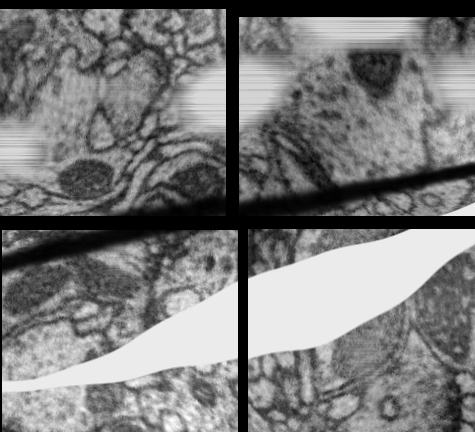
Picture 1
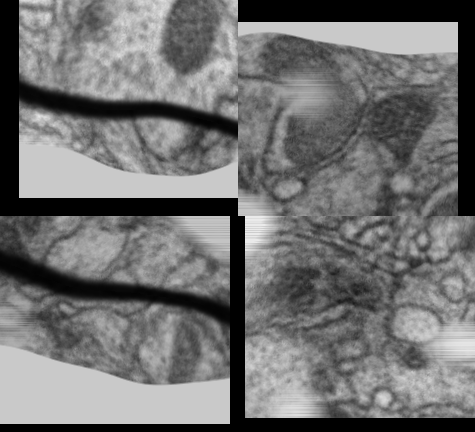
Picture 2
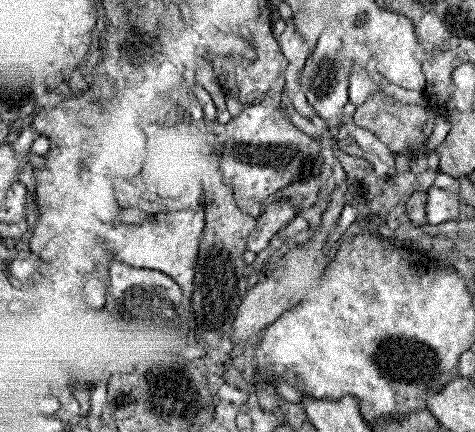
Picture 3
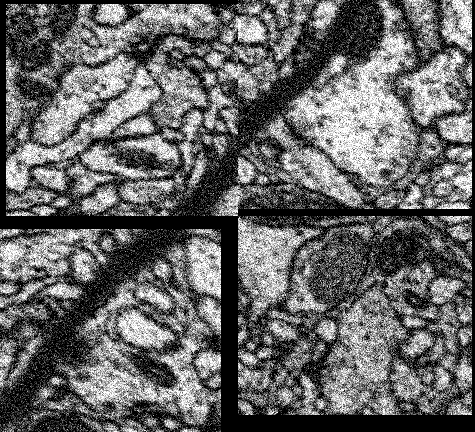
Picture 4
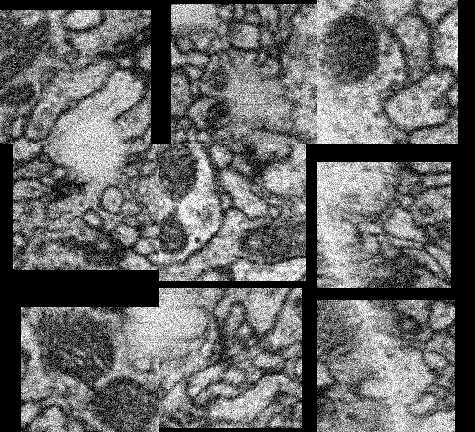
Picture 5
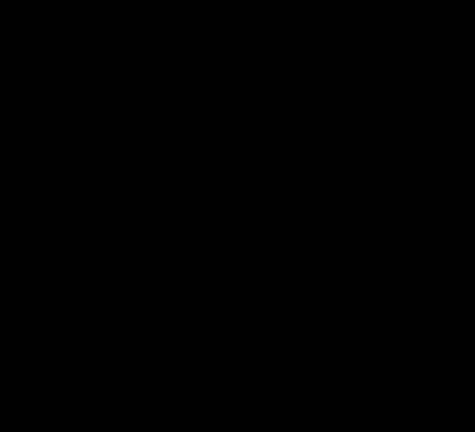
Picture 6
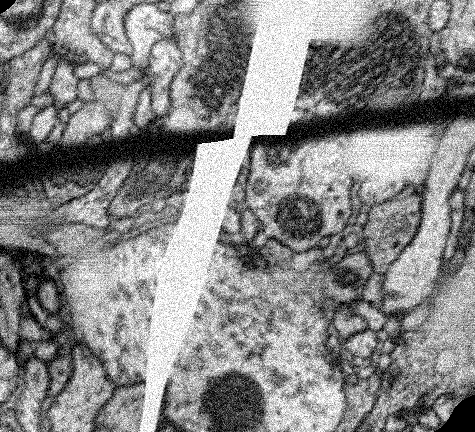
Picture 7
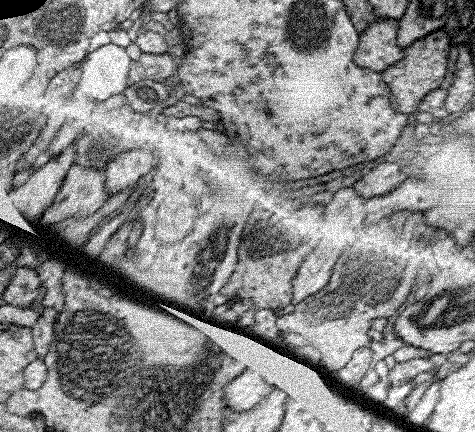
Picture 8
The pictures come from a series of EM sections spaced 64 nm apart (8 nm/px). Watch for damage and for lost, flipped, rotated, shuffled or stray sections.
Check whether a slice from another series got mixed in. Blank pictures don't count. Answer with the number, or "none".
none

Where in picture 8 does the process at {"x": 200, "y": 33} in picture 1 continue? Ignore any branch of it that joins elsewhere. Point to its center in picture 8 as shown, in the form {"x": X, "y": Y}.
{"x": 150, "y": 43}

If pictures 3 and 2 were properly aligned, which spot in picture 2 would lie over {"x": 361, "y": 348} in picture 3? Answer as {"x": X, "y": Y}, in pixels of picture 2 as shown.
{"x": 169, "y": 87}

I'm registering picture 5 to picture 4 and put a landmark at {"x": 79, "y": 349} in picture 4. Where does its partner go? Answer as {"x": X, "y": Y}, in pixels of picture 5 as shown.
{"x": 135, "y": 409}

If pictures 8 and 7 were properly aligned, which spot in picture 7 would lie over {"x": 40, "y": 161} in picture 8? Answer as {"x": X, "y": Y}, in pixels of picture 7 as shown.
{"x": 466, "y": 170}

